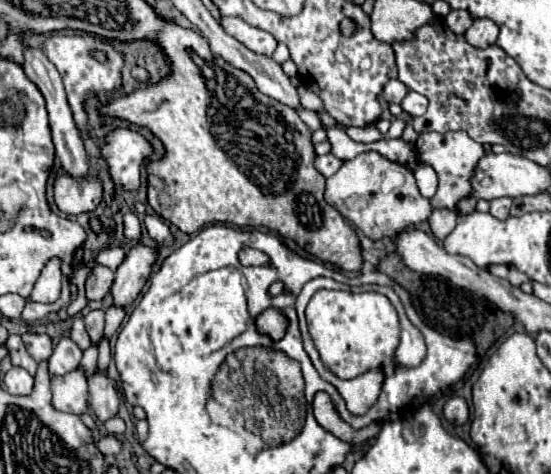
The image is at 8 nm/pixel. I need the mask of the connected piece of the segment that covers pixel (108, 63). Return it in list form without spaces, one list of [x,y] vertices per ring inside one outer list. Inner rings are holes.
[[[77,34],[77,36],[53,36],[53,38],[49,38],[45,44],[43,44],[43,52],[47,54],[47,58],[56,65],[59,74],[61,74],[61,78],[63,78],[63,84],[65,84],[65,88],[67,88],[67,98],[69,98],[69,106],[71,106],[71,110],[73,110],[73,116],[75,116],[75,122],[77,122],[77,128],[81,130],[81,134],[83,134],[83,130],[85,130],[85,124],[87,124],[87,114],[83,112],[83,100],[89,96],[89,94],[97,94],[97,92],[111,92],[111,90],[117,90],[119,86],[121,86],[121,68],[123,68],[123,58],[121,58],[121,54],[109,44],[109,42],[105,42],[105,40],[101,40],[99,36],[93,36],[93,34]],[[95,50],[101,50],[105,56],[111,56],[111,58],[107,58],[105,62],[99,62],[99,60],[95,60],[93,58],[93,52]]]

